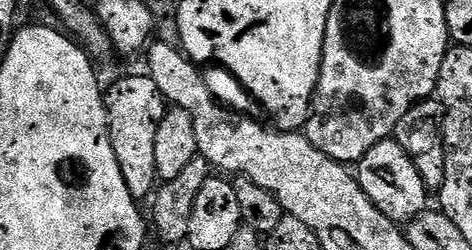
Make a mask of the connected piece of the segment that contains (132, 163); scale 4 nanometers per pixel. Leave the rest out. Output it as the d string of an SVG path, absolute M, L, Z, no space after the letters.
M150 74L142 75L123 76L105 92L107 129L111 132L111 145L117 154L117 162L125 174L129 190L136 198L144 198L143 196L147 195L150 197L156 191L155 143L169 107L169 101L161 94L157 82L153 82Z

